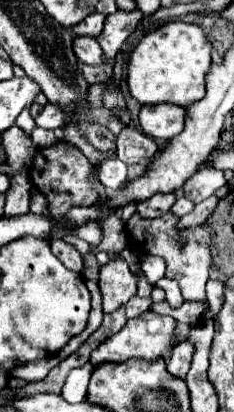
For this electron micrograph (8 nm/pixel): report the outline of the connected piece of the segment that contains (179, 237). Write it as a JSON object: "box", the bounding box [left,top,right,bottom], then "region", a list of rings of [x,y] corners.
{"box":[125,211,213,319],"region":[[[171,211],[157,217],[157,219],[145,219],[139,213],[133,213],[131,219],[125,225],[127,239],[129,239],[129,249],[147,253],[147,255],[157,255],[167,263],[165,277],[175,279],[181,287],[181,293],[185,301],[199,301],[205,303],[205,319],[213,319],[213,313],[207,303],[207,293],[205,293],[205,283],[209,279],[209,267],[211,267],[211,253],[213,253],[213,227],[203,223],[197,227],[189,229],[179,229],[179,217],[173,215]]]}

